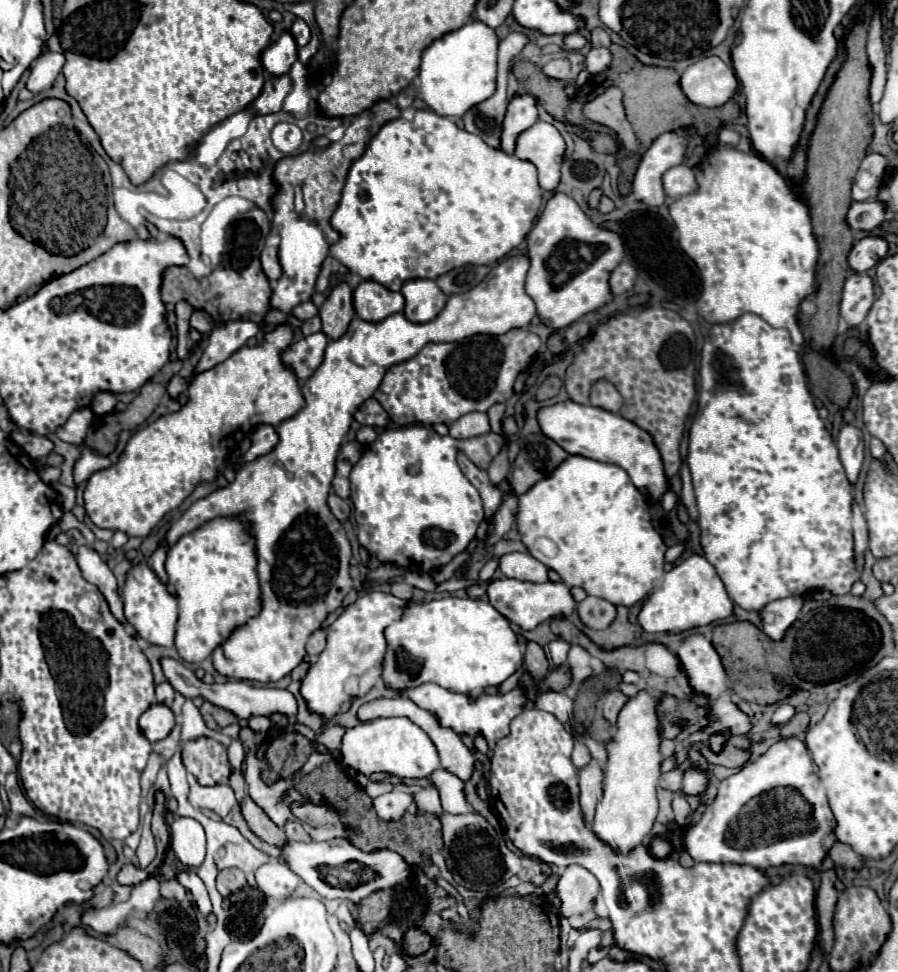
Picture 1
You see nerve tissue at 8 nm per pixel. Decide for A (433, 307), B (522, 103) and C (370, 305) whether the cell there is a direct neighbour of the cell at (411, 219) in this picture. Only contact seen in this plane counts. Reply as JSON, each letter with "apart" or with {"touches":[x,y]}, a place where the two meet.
{"A":{"touches":[415,278]},"B":{"touches":[505,152]},"C":{"touches":[381,283]}}

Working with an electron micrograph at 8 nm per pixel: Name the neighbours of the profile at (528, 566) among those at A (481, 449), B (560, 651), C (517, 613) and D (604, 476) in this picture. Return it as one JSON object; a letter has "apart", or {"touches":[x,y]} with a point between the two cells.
{"A":"apart","B":"apart","C":{"touches":[526,581]},"D":{"touches":[538,560]}}

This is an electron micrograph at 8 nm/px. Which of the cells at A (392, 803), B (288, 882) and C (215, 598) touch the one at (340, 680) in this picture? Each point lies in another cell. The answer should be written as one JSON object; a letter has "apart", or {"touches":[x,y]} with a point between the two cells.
{"A":"apart","B":"apart","C":"apart"}

